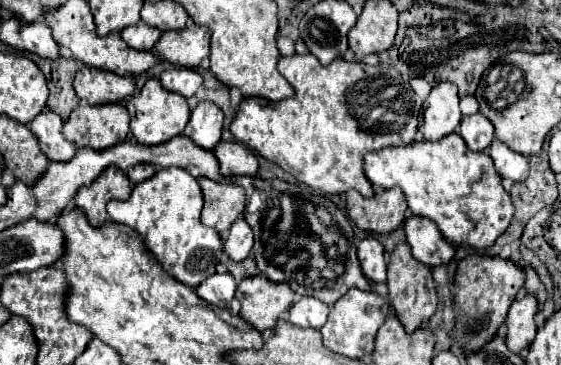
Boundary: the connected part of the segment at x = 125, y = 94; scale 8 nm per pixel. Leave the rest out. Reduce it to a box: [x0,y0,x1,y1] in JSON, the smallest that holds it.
[73,66,135,106]

